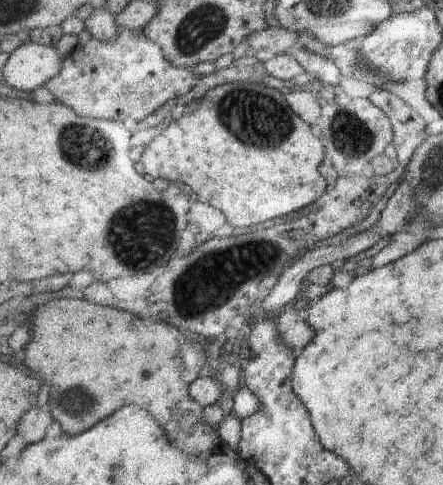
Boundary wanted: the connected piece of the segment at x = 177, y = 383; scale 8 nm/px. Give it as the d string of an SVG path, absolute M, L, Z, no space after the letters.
M56 299L56 301L52 301L52 303L46 303L46 305L42 305L42 307L36 311L32 323L34 323L36 333L34 333L34 341L26 347L26 365L28 365L32 371L42 373L44 379L50 381L50 385L52 385L52 399L50 399L52 415L62 423L60 426L63 435L80 435L88 431L90 427L94 427L96 423L104 421L106 417L114 415L114 413L116 413L118 409L122 409L124 405L130 405L130 381L132 381L134 401L138 401L140 405L146 405L146 409L152 409L152 411L148 411L148 413L152 413L154 419L157 419L161 425L164 426L166 433L169 434L169 440L173 442L174 447L178 447L178 449L181 449L184 453L189 454L192 454L193 452L191 451L195 449L198 454L201 454L210 453L210 450L213 450L214 447L218 447L219 443L223 443L223 439L219 436L218 432L211 432L210 429L203 427L206 425L207 407L200 405L195 399L190 397L190 385L193 384L193 381L196 381L196 375L188 379L188 365L186 365L186 361L188 361L188 357L192 357L192 359L194 359L194 357L200 357L200 355L202 355L200 359L206 357L206 355L204 355L204 347L202 347L204 341L192 341L192 339L184 337L184 333L182 333L180 329L176 329L174 325L168 325L168 323L164 323L164 321L158 323L158 321L154 321L154 319L140 319L140 317L136 317L136 315L132 315L132 313L126 313L126 311L120 311L120 309L108 309L108 307L94 305L94 303L82 301L82 299Z

